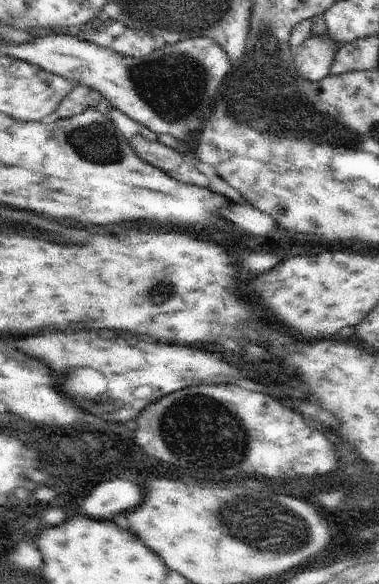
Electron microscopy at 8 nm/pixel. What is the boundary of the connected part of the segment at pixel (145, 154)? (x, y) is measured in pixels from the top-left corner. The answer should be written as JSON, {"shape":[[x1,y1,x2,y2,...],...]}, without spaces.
{"shape":[[133,135,131,141,133,149,137,151,137,155,141,155,141,159,145,159,147,163,163,169,165,173,169,173,173,179,183,181,183,183,193,183,193,185,201,185,207,189,215,189,215,191,225,191,231,189,221,177,217,177,213,173,211,179,207,179,203,173,199,173,195,167,189,167,189,161,185,161,185,157,181,153,177,153,175,149,159,143,159,141,149,141,147,137,141,135]]}

